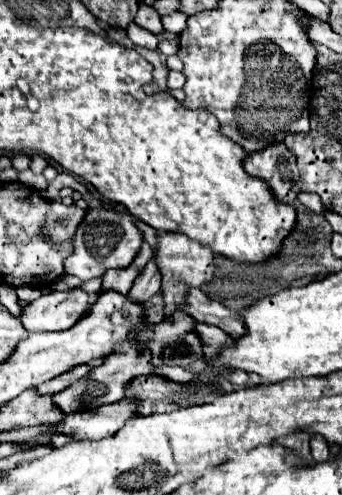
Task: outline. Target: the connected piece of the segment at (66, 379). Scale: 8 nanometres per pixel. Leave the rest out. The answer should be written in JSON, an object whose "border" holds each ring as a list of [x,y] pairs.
{"border":[[[89,364],[75,366],[73,370],[57,376],[57,378],[53,378],[53,380],[49,380],[49,382],[43,382],[41,386],[37,386],[37,390],[39,390],[39,394],[57,394],[57,392],[65,390],[67,386],[71,386],[71,382],[75,382],[75,380],[83,378],[85,374],[89,374],[89,370],[91,370]]]}

